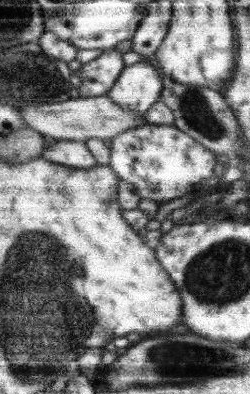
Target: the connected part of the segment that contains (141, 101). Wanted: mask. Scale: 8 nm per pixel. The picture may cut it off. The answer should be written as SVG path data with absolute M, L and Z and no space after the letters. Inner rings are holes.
M141 61L125 66L106 95L122 109L145 117L148 109L161 99L162 88L162 79L154 62Z

